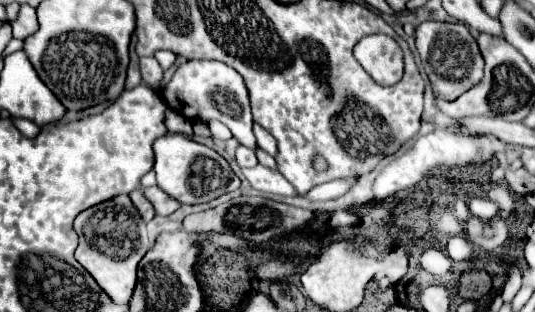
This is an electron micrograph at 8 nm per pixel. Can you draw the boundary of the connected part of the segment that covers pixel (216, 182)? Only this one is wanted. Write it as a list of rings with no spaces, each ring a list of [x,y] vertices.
[[[164,134],[158,140],[154,140],[154,172],[158,188],[162,188],[168,196],[178,200],[180,204],[198,204],[208,202],[224,192],[230,192],[238,188],[240,180],[230,170],[228,162],[218,156],[212,148],[196,144],[194,140],[182,136],[182,134]]]

